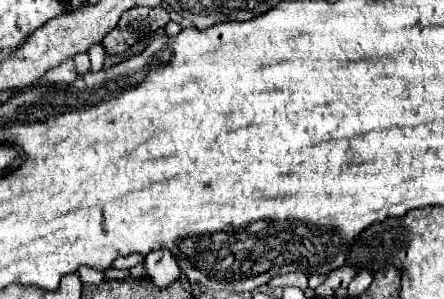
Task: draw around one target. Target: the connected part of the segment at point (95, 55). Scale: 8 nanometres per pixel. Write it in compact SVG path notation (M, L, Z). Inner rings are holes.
M94 45L94 47L88 51L88 55L90 55L90 63L92 63L90 71L92 71L92 73L100 71L102 65L104 65L104 51L102 51L102 45Z

